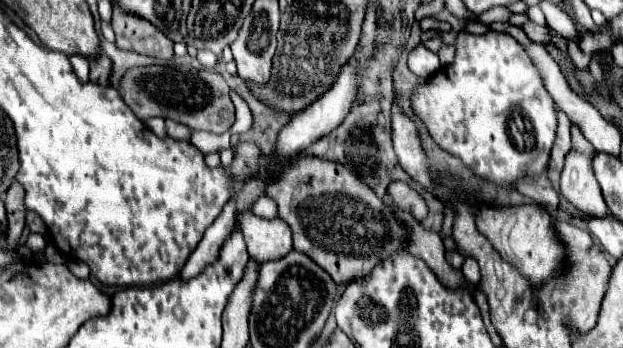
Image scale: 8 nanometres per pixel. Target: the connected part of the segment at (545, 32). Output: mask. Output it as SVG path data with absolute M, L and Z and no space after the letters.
M531 21L521 25L520 28L533 42L541 43L549 37L549 30L546 26L540 26L536 23L532 23Z

